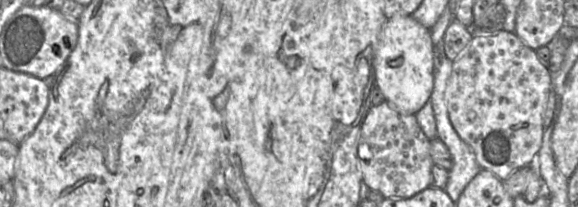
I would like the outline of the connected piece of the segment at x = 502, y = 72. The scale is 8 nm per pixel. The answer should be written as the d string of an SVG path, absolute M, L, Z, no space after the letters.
M500 30L493 34L473 36L457 59L447 81L445 100L450 122L475 154L481 169L488 170L504 180L516 170L535 163L542 145L544 114L552 73L514 32Z

